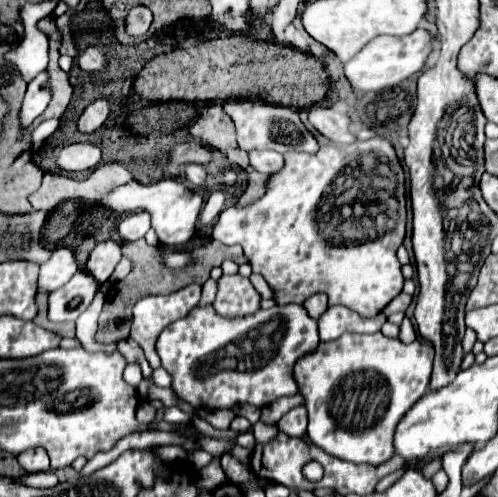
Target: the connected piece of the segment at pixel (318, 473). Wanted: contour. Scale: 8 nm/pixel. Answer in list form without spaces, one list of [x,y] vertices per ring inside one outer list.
[[[311,461],[311,463],[307,463],[307,465],[303,467],[303,475],[305,475],[309,481],[321,481],[321,477],[323,477],[323,467],[321,467],[319,463]]]

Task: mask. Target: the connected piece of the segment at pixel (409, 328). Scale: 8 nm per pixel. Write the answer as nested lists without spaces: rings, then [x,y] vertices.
[[[403,319],[403,323],[401,323],[401,333],[399,333],[399,339],[401,339],[403,343],[411,343],[411,341],[415,341],[415,339],[417,339],[417,335],[415,335],[415,329],[413,329],[413,325],[411,325],[411,321],[409,321],[409,319]]]

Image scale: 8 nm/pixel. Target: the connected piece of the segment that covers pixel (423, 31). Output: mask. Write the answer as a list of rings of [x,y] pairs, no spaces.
[[[427,27],[415,29],[411,35],[405,37],[391,37],[391,35],[381,35],[367,43],[351,61],[345,63],[345,77],[353,85],[355,91],[385,91],[413,73],[425,69],[429,55],[435,51],[435,41],[437,33],[431,33]]]

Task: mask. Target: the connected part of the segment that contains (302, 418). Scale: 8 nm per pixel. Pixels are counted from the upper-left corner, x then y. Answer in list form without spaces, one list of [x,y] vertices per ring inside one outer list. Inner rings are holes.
[[[301,405],[301,407],[291,409],[287,415],[281,417],[277,427],[291,437],[303,437],[307,433],[307,411],[305,411],[305,407]]]

